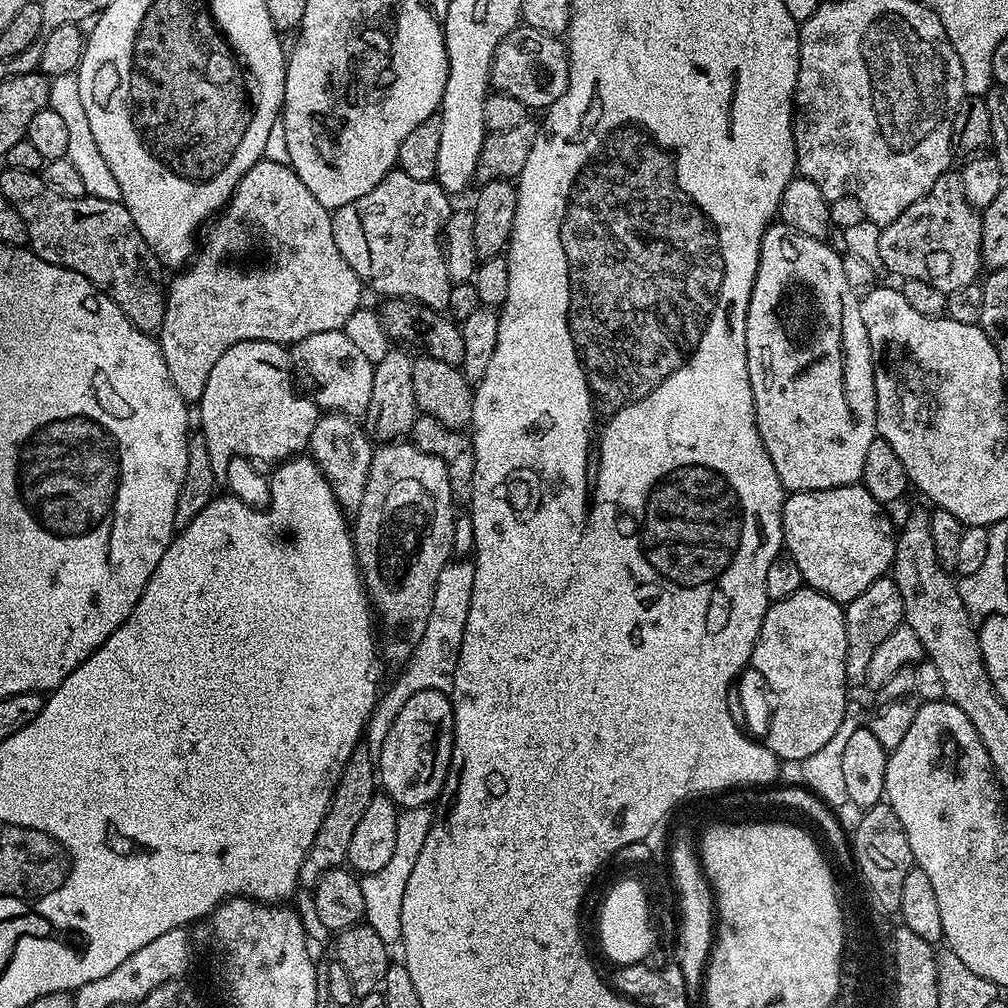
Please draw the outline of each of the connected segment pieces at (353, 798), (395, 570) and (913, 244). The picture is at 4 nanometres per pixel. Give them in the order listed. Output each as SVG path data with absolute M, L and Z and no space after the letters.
M357 747L356 752L346 762L342 770L342 778L338 778L338 786L332 795L330 806L326 810L326 818L322 818L322 826L318 826L318 834L302 862L302 870L298 877L299 883L305 889L315 888L318 878L326 874L326 870L339 868L347 861L350 850L350 838L354 838L354 830L358 822L362 822L362 814L366 806L378 794L378 764L370 758L367 747Z
M384 442L372 453L370 478L366 478L366 495L362 498L362 506L354 514L354 543L356 546L356 565L360 567L360 576L364 580L364 589L368 591L368 599L372 601L375 615L388 628L401 628L411 638L418 638L422 630L426 630L426 618L430 618L430 606L434 606L434 582L438 582L438 574L442 574L442 566L453 559L452 543L456 540L456 512L452 509L454 497L448 468L442 458L434 458L434 454L426 454L411 442Z
M949 170L943 172L930 186L930 190L910 210L898 214L894 222L883 225L879 229L880 237L876 240L876 252L880 255L879 263L889 268L894 275L904 280L917 280L930 282L930 286L938 286L938 290L949 293L959 290L962 286L977 283L976 275L982 272L980 263L980 247L982 246L981 213L973 208L967 201L966 193L962 188L959 171Z

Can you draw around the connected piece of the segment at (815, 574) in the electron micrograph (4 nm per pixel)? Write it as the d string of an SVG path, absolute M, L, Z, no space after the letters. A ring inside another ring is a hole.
M863 483L847 484L830 490L793 492L785 499L782 522L784 548L787 555L794 558L804 584L816 592L826 594L841 606L846 606L854 598L858 598L858 594L862 594L862 590L866 590L870 582L885 575L892 567L892 559L896 553L897 529L885 512L885 505L878 503L870 495Z

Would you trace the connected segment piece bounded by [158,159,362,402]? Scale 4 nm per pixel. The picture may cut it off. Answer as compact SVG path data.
M262 159L254 166L250 166L250 170L246 170L244 177L236 183L232 197L228 199L227 204L211 221L211 224L212 229L209 230L204 245L201 248L199 245L194 259L183 270L177 271L173 275L176 277L173 280L171 277L170 283L167 285L165 316L162 318L162 326L158 333L160 349L166 356L166 370L170 370L170 382L174 382L175 388L179 390L186 402L199 402L202 398L202 390L206 388L206 378L210 378L210 370L214 370L214 362L218 362L218 358L222 358L222 354L226 354L226 350L230 350L230 346L247 340L265 340L291 346L300 339L309 337L310 334L343 329L350 314L354 314L354 310L361 307L362 304L362 300L360 300L362 281L358 278L356 271L348 265L346 258L342 258L342 254L338 250L338 242L334 242L334 230L329 209L324 208L318 202L318 198L314 198L314 194L310 194L310 190L306 190L302 178L298 178L298 174L289 165L279 165L278 162Z

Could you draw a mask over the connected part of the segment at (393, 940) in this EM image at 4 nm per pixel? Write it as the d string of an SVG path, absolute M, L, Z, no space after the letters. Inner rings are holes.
M431 807L403 809L398 818L398 838L394 842L394 854L390 857L390 862L386 862L382 870L360 880L362 898L366 901L364 907L366 922L386 945L400 944L402 898L406 895L406 881L410 879L410 874L414 870L414 862L418 862L418 854L422 854L422 846L426 846L426 834L430 834L433 819L434 812Z

